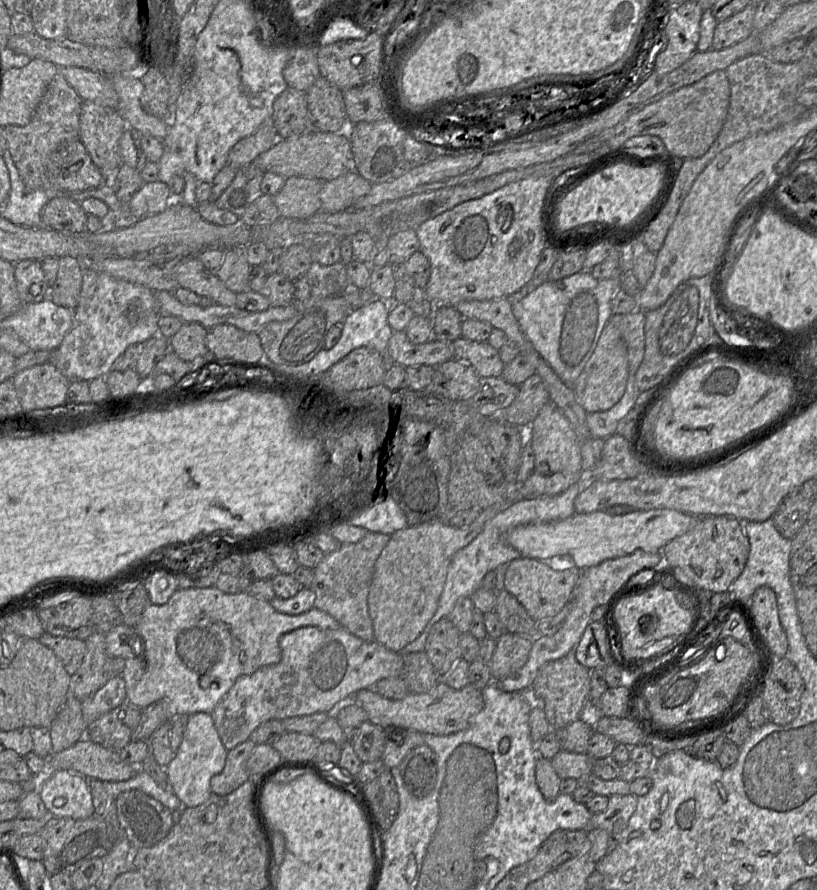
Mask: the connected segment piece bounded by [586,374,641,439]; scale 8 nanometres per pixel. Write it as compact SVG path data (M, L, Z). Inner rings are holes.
M629 374L624 395L611 409L597 413L587 413L586 425L591 438L606 439L616 433L619 422L635 404L639 394L635 374Z

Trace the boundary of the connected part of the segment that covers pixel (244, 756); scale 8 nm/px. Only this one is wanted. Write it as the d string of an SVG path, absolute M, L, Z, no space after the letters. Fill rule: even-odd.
M248 739L228 751L224 768L210 781L212 794L230 794L247 780L252 779L247 770L247 761L256 745Z

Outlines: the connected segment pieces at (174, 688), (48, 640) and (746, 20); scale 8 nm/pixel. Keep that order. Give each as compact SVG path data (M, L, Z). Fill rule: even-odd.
M215 586L177 589L167 603L147 606L134 627L144 649L134 645L135 656L125 660L121 676L126 686L126 701L140 709L152 703L164 703L167 721L182 714L211 713L239 676L280 662L279 640L283 634L307 626L330 630L341 627L335 618L315 607L302 614L288 615L276 611L270 601L259 599L247 591L228 594Z
M44 632L38 640L53 650L69 675L74 674L81 666L86 653L85 640L57 637L47 632Z
M748 4L742 11L718 21L711 48L722 50L746 39L754 31L753 20L757 5Z

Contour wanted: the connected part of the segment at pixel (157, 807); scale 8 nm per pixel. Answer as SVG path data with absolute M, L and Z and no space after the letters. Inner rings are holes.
M140 790L121 792L116 798L116 812L122 832L134 849L153 846L174 825L173 811Z

